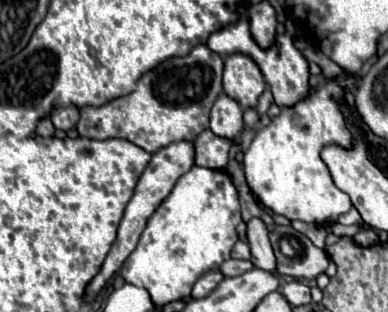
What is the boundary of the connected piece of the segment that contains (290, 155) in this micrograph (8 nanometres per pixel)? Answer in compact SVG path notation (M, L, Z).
M337 83L313 87L307 99L299 101L295 107L285 107L279 117L271 119L245 151L243 171L247 185L259 203L275 215L283 215L291 221L299 219L315 225L329 225L353 207L349 195L335 187L327 165L319 157L327 143L351 145L351 135L339 111L341 99L343 89Z

